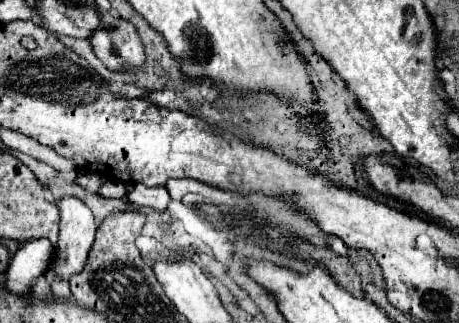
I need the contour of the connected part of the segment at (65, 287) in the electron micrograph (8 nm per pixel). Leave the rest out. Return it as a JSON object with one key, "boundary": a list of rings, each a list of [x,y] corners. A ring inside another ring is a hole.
{"boundary":[[[53,282],[51,284],[51,290],[53,290],[53,296],[55,298],[63,298],[63,300],[69,300],[69,302],[73,302],[75,298],[73,298],[73,294],[71,294],[71,290],[69,290],[69,282]]]}

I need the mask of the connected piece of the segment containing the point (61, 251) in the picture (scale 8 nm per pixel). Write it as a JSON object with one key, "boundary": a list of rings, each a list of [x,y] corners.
{"boundary":[[[63,196],[57,202],[61,212],[59,240],[57,240],[57,260],[51,270],[57,280],[71,280],[79,274],[87,262],[89,250],[95,242],[95,220],[91,210],[75,196]]]}

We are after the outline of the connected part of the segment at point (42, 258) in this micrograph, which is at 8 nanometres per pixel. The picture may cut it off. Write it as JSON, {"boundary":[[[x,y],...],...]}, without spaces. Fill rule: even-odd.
{"boundary":[[[47,238],[19,244],[5,272],[5,288],[17,296],[31,294],[35,280],[49,270],[51,260],[53,244]]]}

